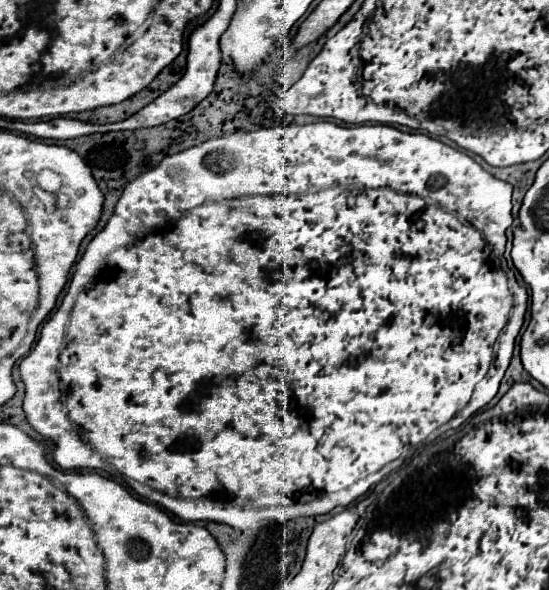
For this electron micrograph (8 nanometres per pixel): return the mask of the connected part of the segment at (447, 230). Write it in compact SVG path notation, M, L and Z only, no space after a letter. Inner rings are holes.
M316 122L316 124L306 124L306 126L292 124L278 125L270 128L262 127L260 130L256 130L256 132L236 132L236 134L226 136L226 138L208 140L206 144L200 144L200 146L188 148L184 152L166 156L156 168L140 174L136 180L132 180L124 188L124 192L122 192L122 196L120 196L120 200L118 200L118 204L114 208L114 214L112 214L110 222L106 224L106 228L102 232L98 232L90 240L82 260L76 264L72 280L68 284L68 292L66 292L62 304L46 320L46 324L42 326L40 340L36 342L32 352L20 362L20 376L22 376L24 386L26 386L24 414L28 418L28 424L36 432L40 432L46 440L50 440L54 444L54 460L56 460L56 464L60 468L64 468L64 470L76 470L76 468L103 470L104 460L105 467L107 466L106 469L108 469L111 476L120 476L122 482L141 498L166 508L168 512L172 512L178 518L185 520L184 522L220 522L220 528L232 528L230 530L232 534L236 534L236 532L256 532L258 534L261 529L277 520L290 520L290 518L298 518L298 516L326 514L326 512L330 512L336 506L347 507L359 497L365 495L372 486L383 480L393 470L410 461L412 457L416 456L424 448L427 442L433 441L449 431L458 429L496 396L500 380L502 380L502 376L504 376L508 364L510 364L510 356L512 356L512 348L514 348L514 338L516 338L516 334L518 334L518 330L520 330L520 326L524 322L524 310L527 310L529 298L526 286L519 284L515 277L512 276L510 268L506 266L506 258L504 258L506 230L514 222L510 196L512 196L512 186L508 182L502 182L502 180L494 178L492 174L488 174L468 154L464 154L464 152L460 152L460 150L456 150L456 148L452 148L452 146L448 146L448 144L436 140L436 138L420 134L419 131L402 132L402 130L386 124L338 126L334 122Z

